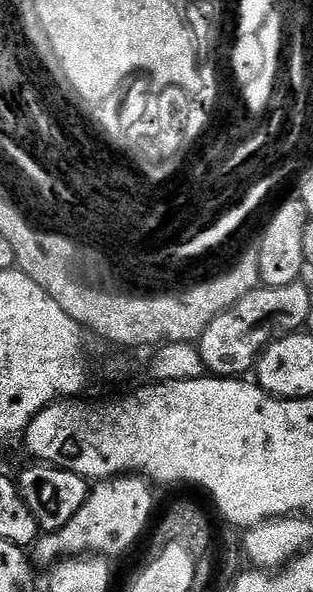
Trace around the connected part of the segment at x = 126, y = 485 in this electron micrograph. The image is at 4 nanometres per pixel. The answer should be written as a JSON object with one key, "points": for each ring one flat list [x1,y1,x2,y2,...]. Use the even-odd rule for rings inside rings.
{"points":[[112,477,96,482,73,521,60,531,44,534,34,544,34,558,54,565,68,557,112,557,129,550,151,519,151,506,155,503,151,490,152,484,143,477]]}

